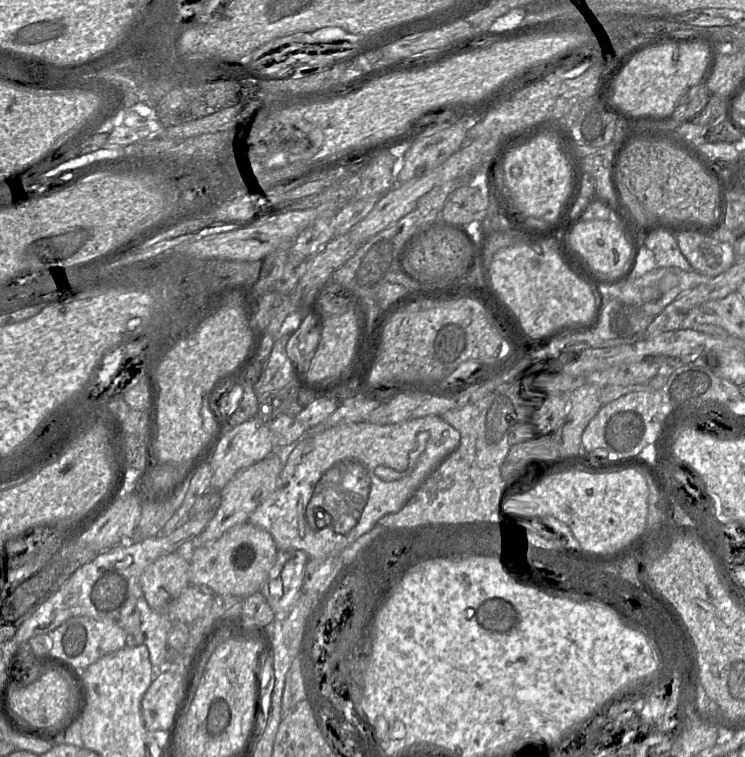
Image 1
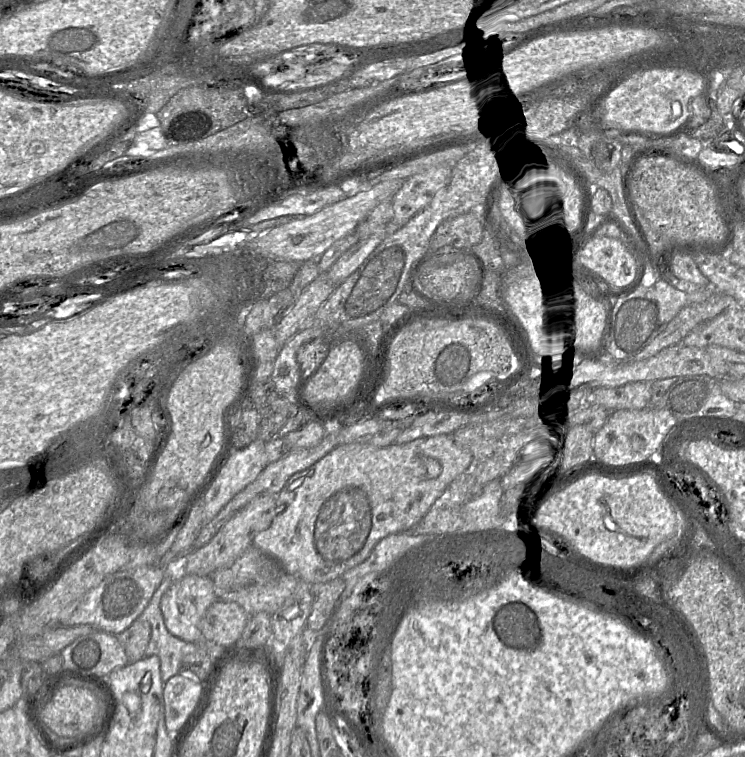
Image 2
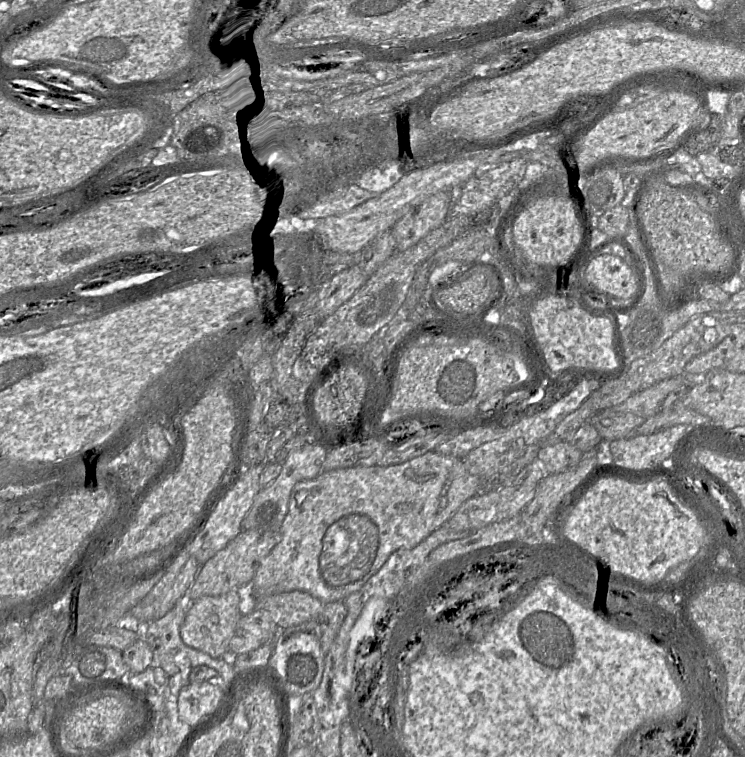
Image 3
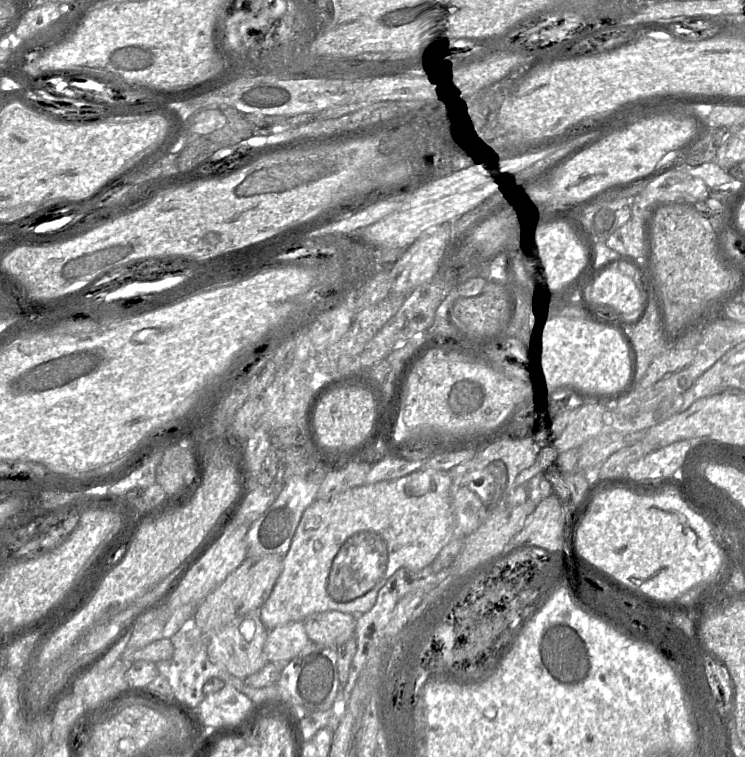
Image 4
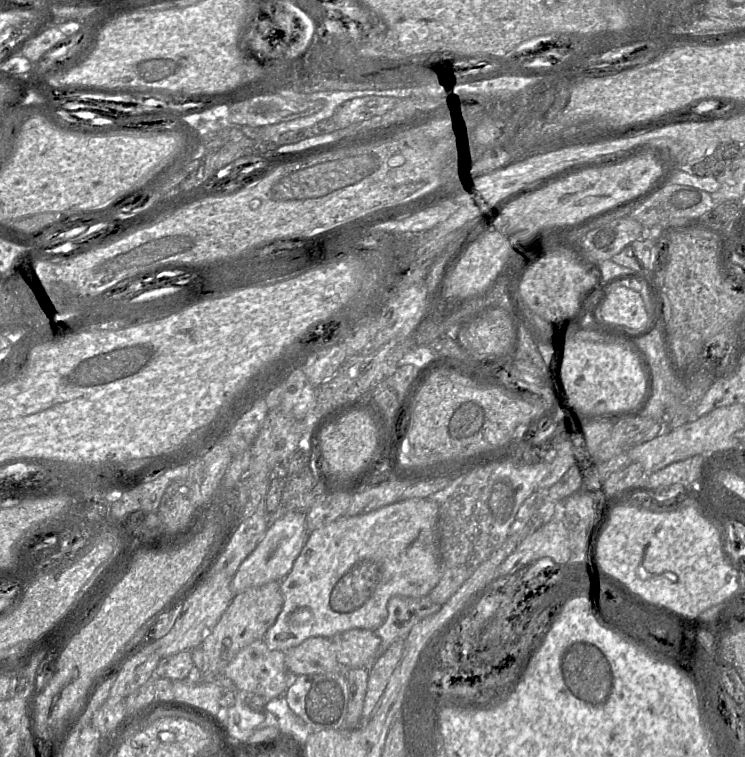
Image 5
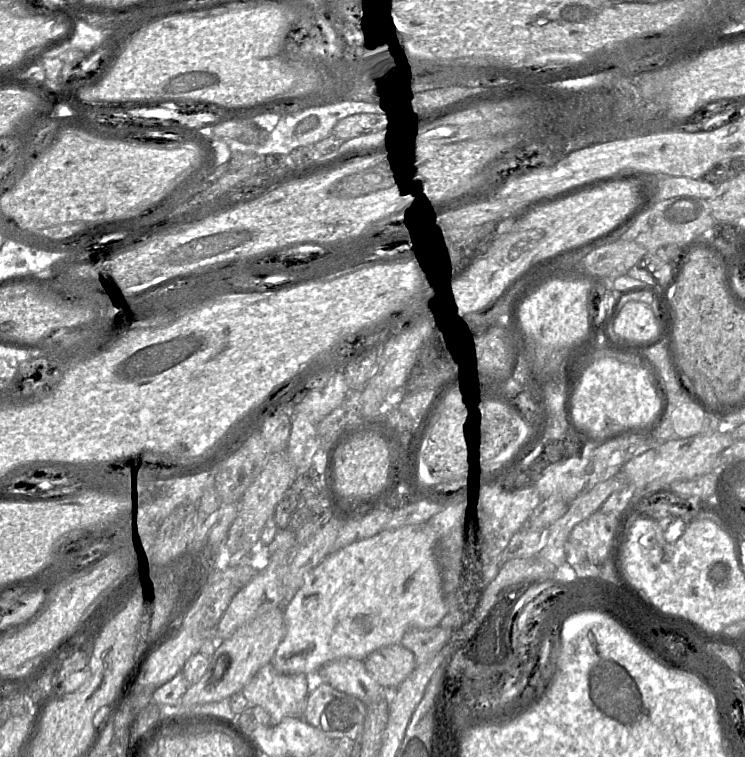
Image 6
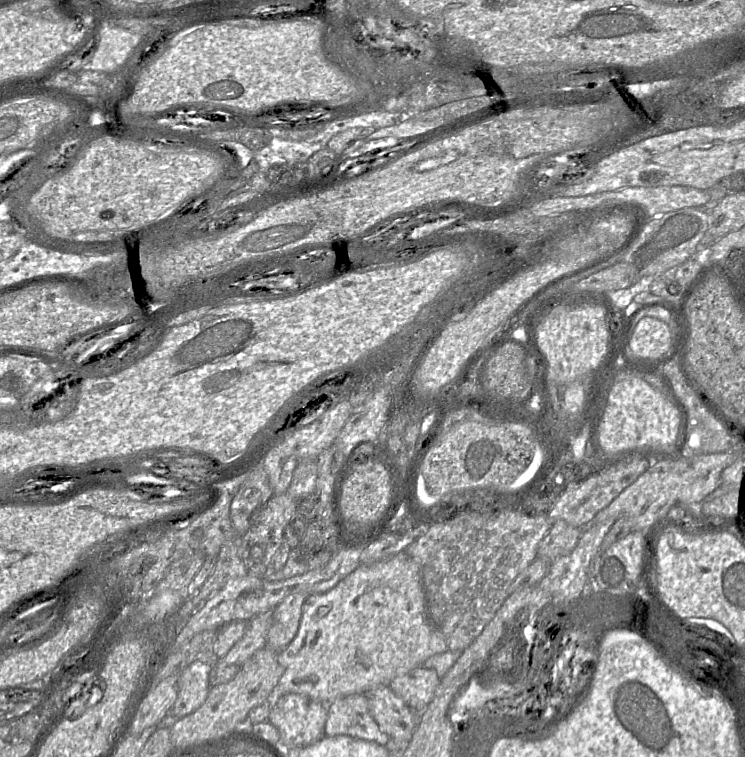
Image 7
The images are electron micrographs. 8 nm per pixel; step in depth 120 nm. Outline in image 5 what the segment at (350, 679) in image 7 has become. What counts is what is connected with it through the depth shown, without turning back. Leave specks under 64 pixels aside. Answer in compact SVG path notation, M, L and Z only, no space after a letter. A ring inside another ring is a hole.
M430 498L406 499L365 514L338 518L308 533L291 571L280 582L282 610L265 633L267 646L285 653L310 637L331 639L356 628L375 631L387 618L390 598L429 595L441 578L438 520L438 506Z

